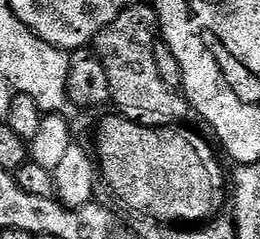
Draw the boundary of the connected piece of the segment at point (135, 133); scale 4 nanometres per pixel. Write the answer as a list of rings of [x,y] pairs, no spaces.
[[[120,115],[124,117],[104,117],[100,121],[100,126],[96,129],[96,151],[94,150],[95,160],[98,162],[99,172],[108,180],[110,188],[116,192],[116,197],[124,205],[129,205],[136,213],[145,213],[145,218],[159,221],[161,223],[204,223],[209,219],[217,216],[221,212],[220,209],[224,205],[224,200],[230,197],[230,181],[224,178],[224,169],[220,166],[220,161],[216,158],[217,150],[214,148],[213,142],[207,141],[204,137],[199,137],[196,133],[191,133],[188,129],[179,129],[176,123],[156,123],[160,125],[139,125],[136,121],[131,121],[131,116]]]

